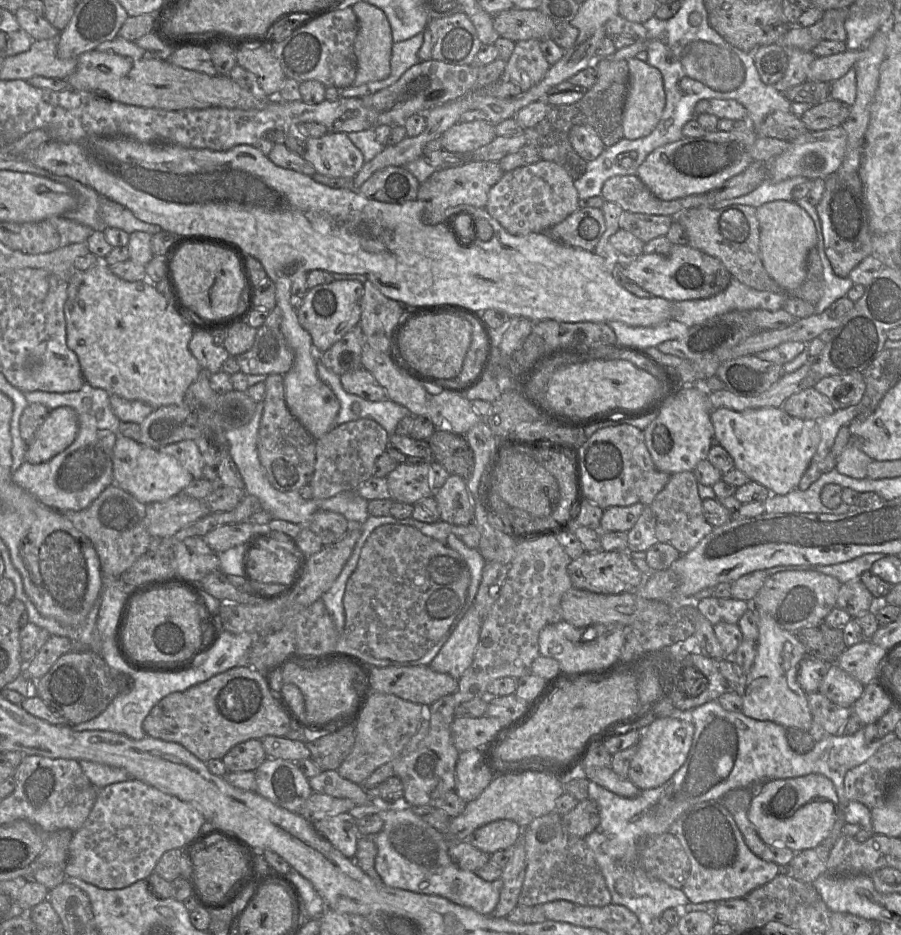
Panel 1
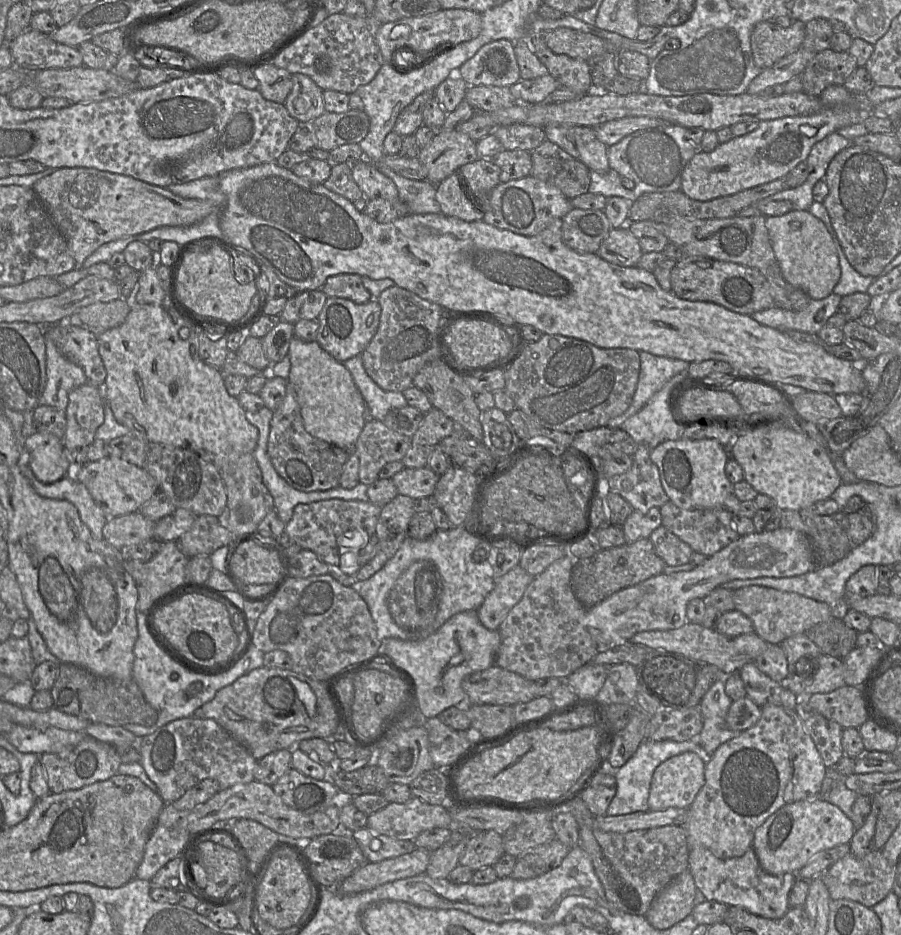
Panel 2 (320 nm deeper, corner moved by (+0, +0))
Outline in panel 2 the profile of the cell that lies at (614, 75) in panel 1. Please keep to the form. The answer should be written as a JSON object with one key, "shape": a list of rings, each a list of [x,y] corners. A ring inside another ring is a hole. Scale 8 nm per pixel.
{"shape":[[[546,139],[531,155],[531,176],[557,187],[570,200],[588,192],[590,169],[555,143]]]}

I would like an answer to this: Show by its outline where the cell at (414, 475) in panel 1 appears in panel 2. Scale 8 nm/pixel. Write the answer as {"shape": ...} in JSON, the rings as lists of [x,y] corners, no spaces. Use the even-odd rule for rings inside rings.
{"shape":[[[428,467],[404,468],[392,477],[398,494],[412,499],[432,498],[439,477]]]}

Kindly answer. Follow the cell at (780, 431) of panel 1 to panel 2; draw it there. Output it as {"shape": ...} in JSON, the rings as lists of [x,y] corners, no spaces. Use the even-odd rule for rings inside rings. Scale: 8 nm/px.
{"shape":[[[789,426],[738,432],[727,450],[743,468],[745,480],[758,493],[773,498],[780,509],[805,510],[817,501],[831,498],[842,484],[825,449]]]}

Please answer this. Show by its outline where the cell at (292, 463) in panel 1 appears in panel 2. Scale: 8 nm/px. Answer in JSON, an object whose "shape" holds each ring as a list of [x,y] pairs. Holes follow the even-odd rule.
{"shape":[[[288,381],[286,386],[286,395],[281,405],[273,411],[270,423],[270,433],[267,442],[267,453],[279,476],[283,478],[291,487],[302,492],[326,491],[339,487],[339,480],[343,467],[350,455],[348,450],[317,439],[305,430],[300,413],[300,407],[296,400],[295,391]]]}

